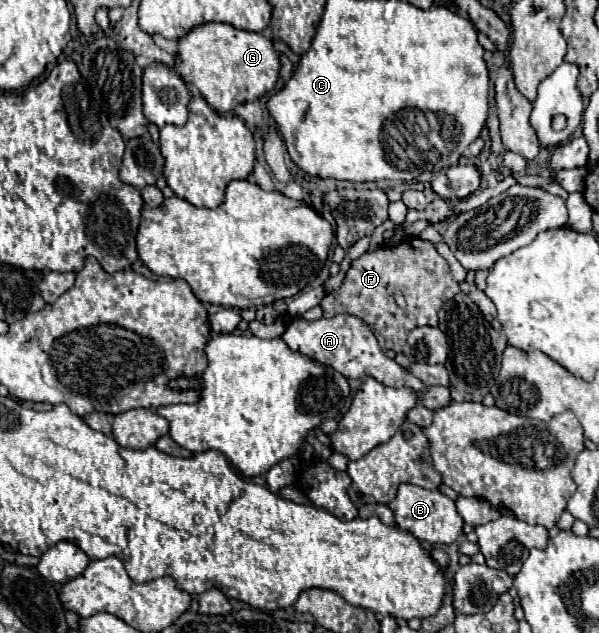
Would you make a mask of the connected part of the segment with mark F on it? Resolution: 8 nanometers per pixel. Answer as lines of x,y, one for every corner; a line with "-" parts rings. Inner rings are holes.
410,236
410,244
404,240
398,246
380,246
378,250
364,252
360,258
356,258
346,272
342,286
326,294
320,306
326,318
344,312
356,314
356,306
364,306
356,316
372,328
382,350
402,353
408,332
416,326
438,326
438,310
458,292
460,286
454,282
448,262
438,254
434,244
418,236
-
396,290
400,290
406,298
404,308
396,304

